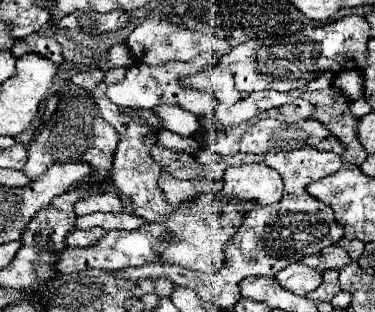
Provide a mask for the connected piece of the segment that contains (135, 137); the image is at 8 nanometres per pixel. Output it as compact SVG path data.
M118 67L118 69L108 69L104 79L96 85L92 97L94 101L98 103L98 109L100 109L100 115L104 121L108 121L120 135L120 143L116 147L116 153L114 153L114 161L112 161L112 183L116 185L116 189L130 199L132 203L132 209L136 215L144 217L146 221L158 221L158 223L164 223L168 219L170 213L178 211L182 205L186 205L188 201L192 201L194 197L190 199L184 199L176 205L168 203L164 193L160 191L158 187L158 163L150 157L150 147L156 143L156 133L152 129L146 129L146 125L138 125L138 121L130 121L130 117L124 117L120 107L116 107L108 97L106 97L106 85L114 85L118 81L122 81L126 69Z

